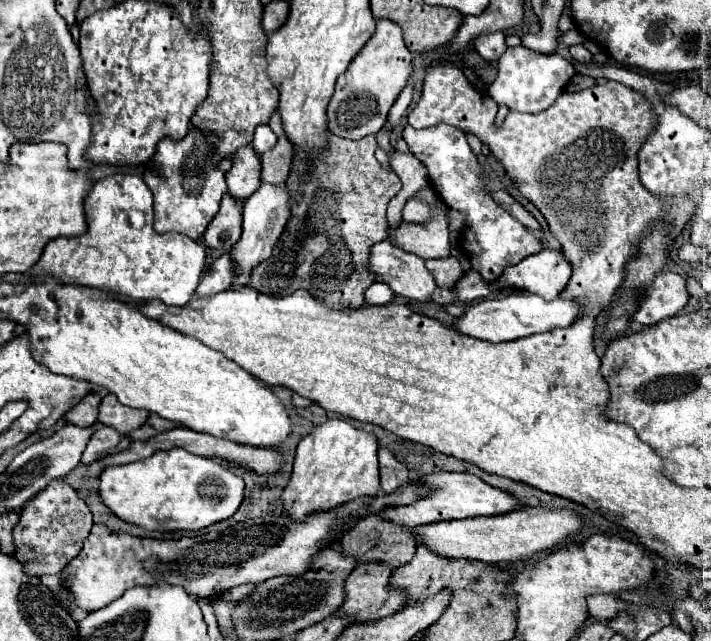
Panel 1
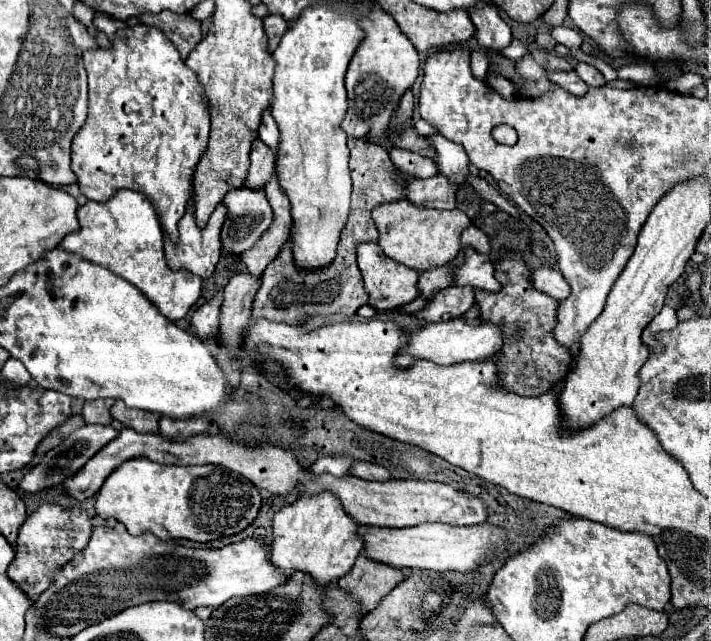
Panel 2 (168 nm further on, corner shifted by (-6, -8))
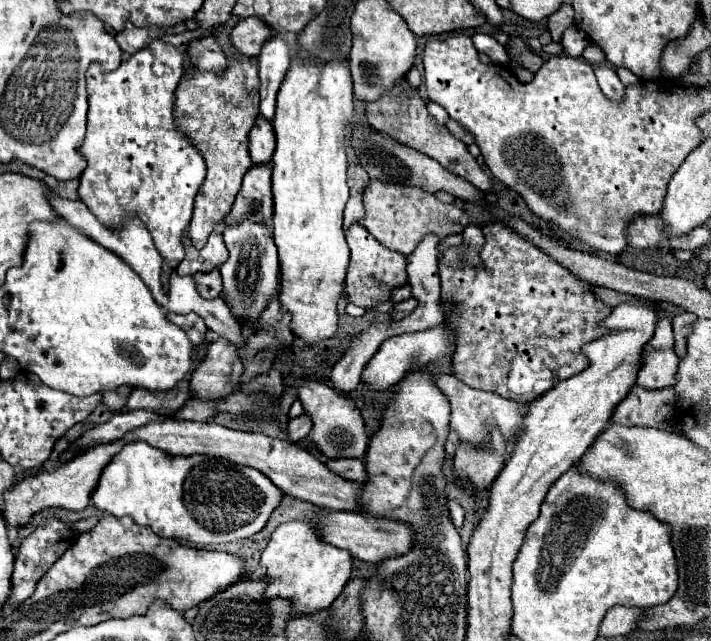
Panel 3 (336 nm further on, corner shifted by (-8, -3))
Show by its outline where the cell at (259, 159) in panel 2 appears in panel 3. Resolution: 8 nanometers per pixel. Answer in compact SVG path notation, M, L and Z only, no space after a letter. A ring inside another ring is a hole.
M258 117L252 131L250 131L250 157L254 165L266 165L272 161L276 147L274 129L264 117Z

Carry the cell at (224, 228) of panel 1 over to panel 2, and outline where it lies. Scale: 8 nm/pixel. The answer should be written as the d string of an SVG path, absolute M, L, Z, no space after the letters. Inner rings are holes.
M238 188L222 200L228 214L222 228L222 246L228 254L242 254L272 224L272 208L262 188Z

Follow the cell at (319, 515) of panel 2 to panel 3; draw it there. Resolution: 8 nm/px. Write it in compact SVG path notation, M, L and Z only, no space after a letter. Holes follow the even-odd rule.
M320 513L312 519L292 519L278 525L260 559L260 565L266 567L266 579L270 581L266 597L280 595L290 599L294 603L294 615L308 615L330 607L352 575L352 553L328 545L318 531L316 517L320 517Z

